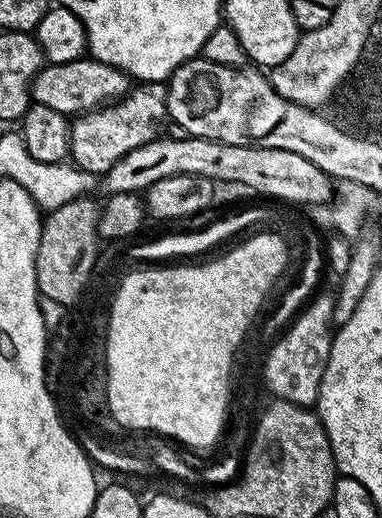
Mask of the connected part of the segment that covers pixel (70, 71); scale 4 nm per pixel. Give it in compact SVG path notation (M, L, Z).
M85 56L70 60L70 64L45 64L32 81L32 100L54 108L69 116L87 114L114 102L119 102L130 89L130 79L113 66L102 64L97 58Z

